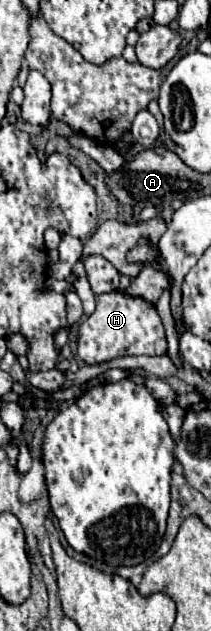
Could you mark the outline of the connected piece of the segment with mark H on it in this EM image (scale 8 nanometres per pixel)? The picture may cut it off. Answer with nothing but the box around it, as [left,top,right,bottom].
[79,291,167,363]

